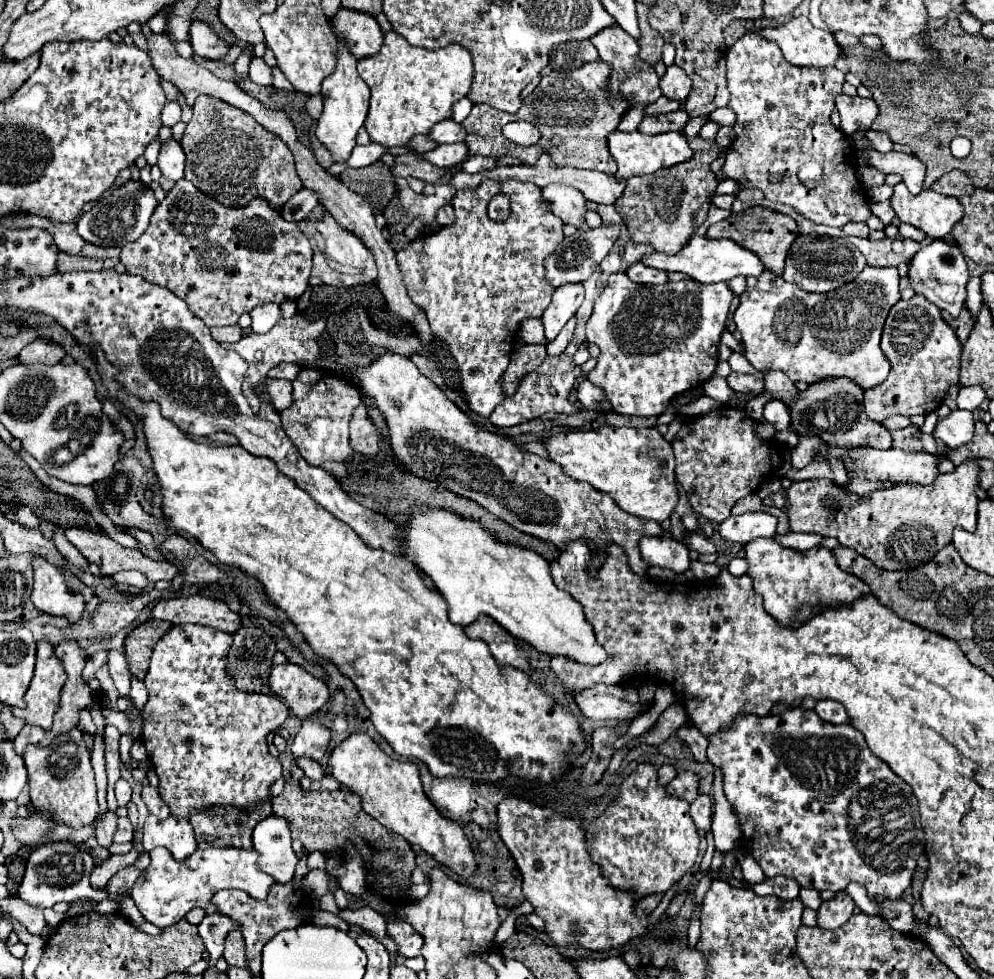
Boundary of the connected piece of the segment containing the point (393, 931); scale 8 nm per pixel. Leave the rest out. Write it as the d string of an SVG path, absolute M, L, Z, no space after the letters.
M399 919L389 921L387 933L393 935L393 939L397 941L399 955L405 955L405 957L419 957L421 955L423 935L419 935L409 923L399 921Z

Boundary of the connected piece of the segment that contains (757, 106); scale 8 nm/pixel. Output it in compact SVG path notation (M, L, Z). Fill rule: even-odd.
M759 33L743 35L727 51L727 87L731 91L727 107L737 115L739 135L727 151L725 177L739 181L741 187L761 189L769 201L787 203L819 225L843 227L851 221L867 221L871 209L855 179L855 151L831 123L835 97L841 95L843 83L843 71L835 67L795 67L783 57L777 43ZM735 97L743 97L743 101L735 103Z

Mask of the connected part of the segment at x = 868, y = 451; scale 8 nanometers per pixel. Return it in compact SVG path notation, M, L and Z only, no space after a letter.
M859 447L849 453L849 469L855 477L867 477L871 481L891 479L895 483L921 483L931 485L937 477L937 459L927 453L905 453L901 449L875 449L875 447Z

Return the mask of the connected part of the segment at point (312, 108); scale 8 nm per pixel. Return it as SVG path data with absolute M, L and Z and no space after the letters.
M313 95L309 101L307 101L307 113L313 117L313 119L319 119L323 111L323 95Z

